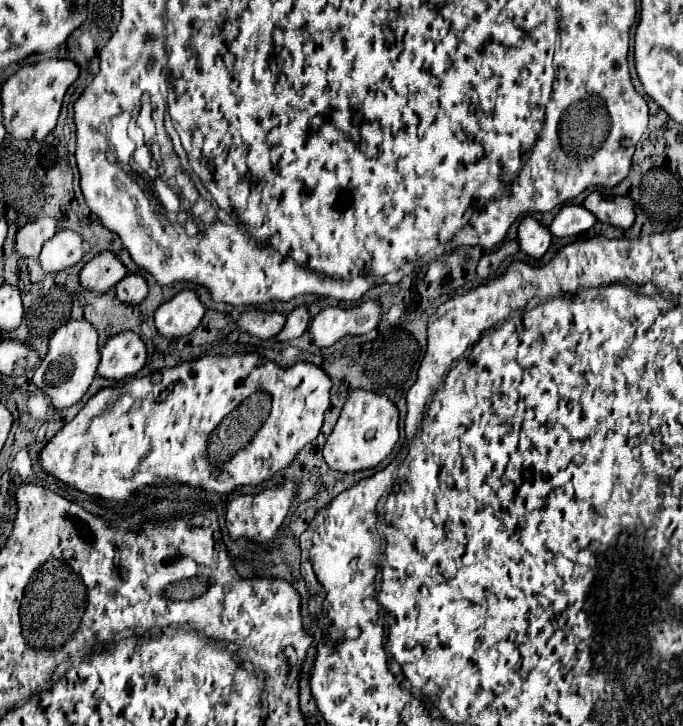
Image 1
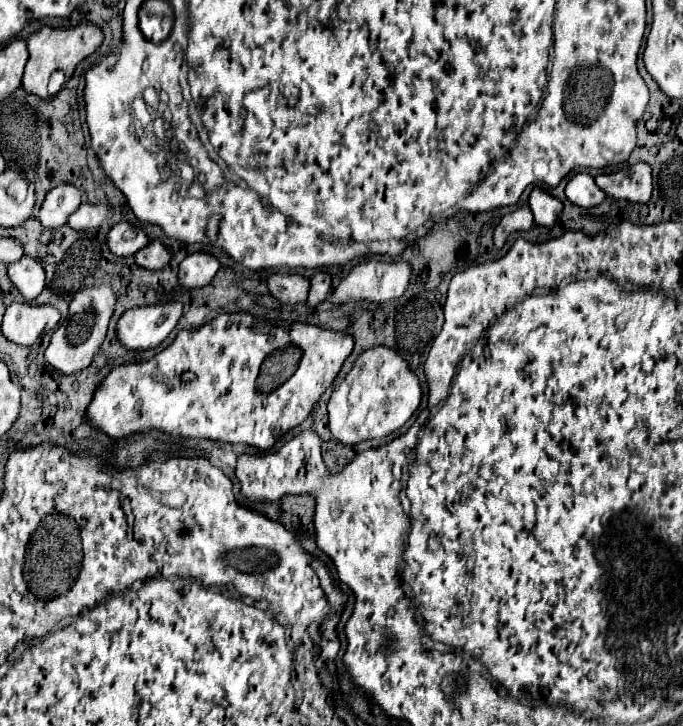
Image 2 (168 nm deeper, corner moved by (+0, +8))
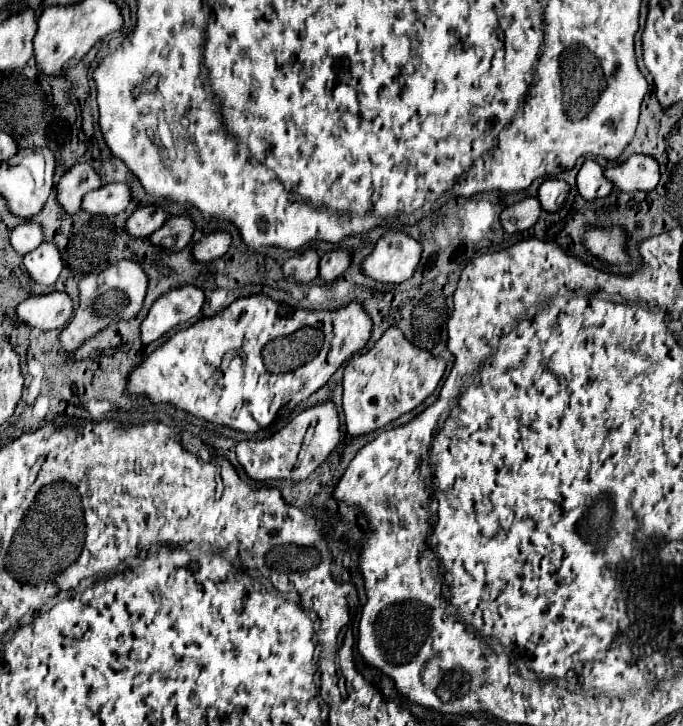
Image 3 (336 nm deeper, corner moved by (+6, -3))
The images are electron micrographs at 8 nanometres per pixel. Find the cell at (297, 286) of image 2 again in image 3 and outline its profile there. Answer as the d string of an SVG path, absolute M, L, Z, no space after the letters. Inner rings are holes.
M305 251L303 255L283 263L283 277L293 279L295 283L311 283L319 273L317 263L319 255L315 251Z

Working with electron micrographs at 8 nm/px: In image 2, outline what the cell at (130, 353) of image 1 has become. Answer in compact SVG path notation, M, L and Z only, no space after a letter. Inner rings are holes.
M183 302L151 304L127 310L117 324L117 338L131 350L149 350L161 344L177 326Z

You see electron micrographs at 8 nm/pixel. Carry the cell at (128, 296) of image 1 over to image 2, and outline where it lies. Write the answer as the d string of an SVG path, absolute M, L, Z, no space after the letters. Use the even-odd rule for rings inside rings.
M159 238L149 242L145 248L141 248L135 254L135 262L143 268L149 268L149 270L159 270L159 268L167 266L169 260L171 260L171 248Z

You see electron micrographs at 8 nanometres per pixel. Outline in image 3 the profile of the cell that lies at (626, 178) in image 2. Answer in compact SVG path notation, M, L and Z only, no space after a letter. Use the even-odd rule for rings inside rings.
M633 155L629 161L605 169L605 177L613 183L617 191L653 191L659 181L659 165L653 157Z

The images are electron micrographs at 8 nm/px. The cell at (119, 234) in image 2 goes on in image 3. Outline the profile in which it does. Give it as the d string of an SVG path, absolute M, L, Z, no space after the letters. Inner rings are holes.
M137 207L135 213L127 219L127 235L133 239L147 239L163 225L165 217L167 213L161 207Z

